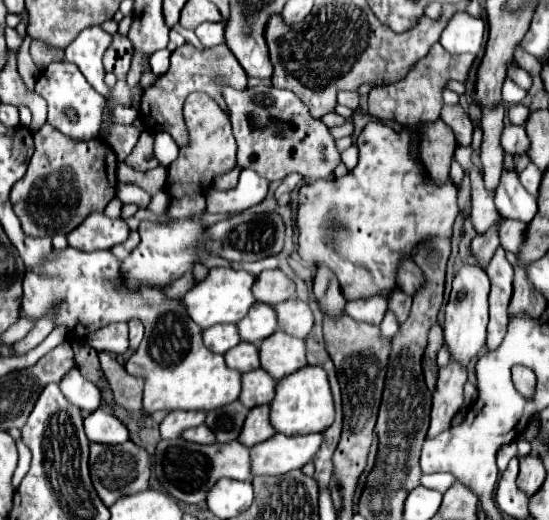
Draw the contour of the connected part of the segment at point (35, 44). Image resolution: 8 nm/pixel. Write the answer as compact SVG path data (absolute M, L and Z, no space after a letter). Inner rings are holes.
M31 41L29 53L31 53L31 57L33 57L39 71L43 71L43 67L53 63L53 61L63 61L63 51L61 49L51 49L51 47L47 47L39 41Z

